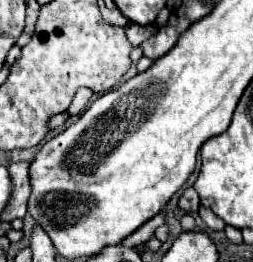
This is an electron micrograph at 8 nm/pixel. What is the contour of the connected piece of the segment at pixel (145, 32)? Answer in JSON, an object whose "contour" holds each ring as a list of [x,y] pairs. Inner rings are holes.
{"contour":[[[128,22],[125,26],[125,33],[132,47],[139,46],[144,40],[147,40],[158,31],[156,24],[141,26],[134,22]]]}

